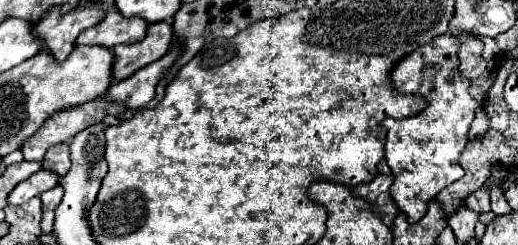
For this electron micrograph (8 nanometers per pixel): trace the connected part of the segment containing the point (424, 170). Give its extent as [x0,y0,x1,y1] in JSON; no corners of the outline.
[383,33,475,223]

